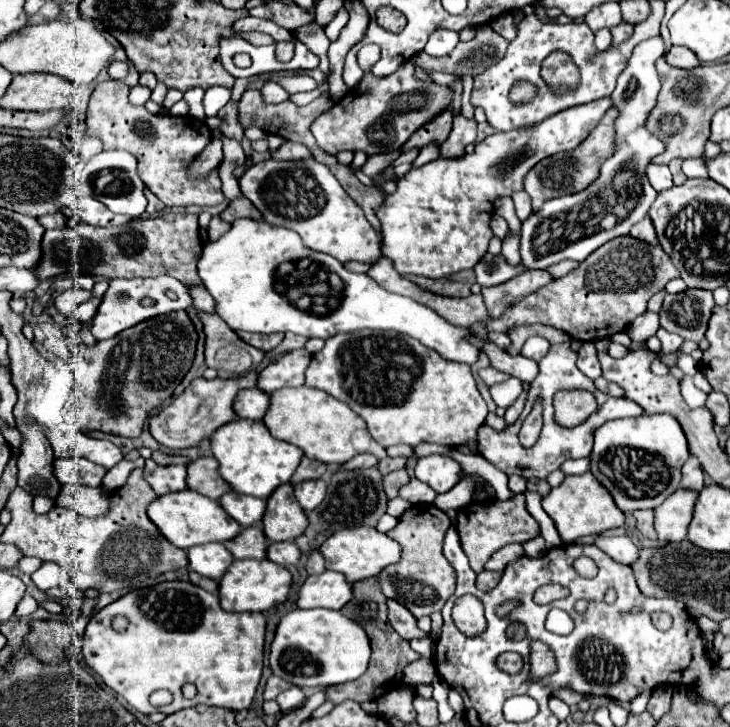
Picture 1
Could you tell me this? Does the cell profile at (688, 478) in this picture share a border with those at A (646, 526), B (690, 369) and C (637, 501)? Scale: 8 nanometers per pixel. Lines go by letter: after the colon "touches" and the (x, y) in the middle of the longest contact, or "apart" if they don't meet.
A: apart
B: apart
C: touches (680, 471)

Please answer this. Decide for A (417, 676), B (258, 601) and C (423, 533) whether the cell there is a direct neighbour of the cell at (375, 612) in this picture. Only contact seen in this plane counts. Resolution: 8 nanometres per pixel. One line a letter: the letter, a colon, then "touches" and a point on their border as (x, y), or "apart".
A: touches (405, 667)
B: apart
C: touches (380, 587)

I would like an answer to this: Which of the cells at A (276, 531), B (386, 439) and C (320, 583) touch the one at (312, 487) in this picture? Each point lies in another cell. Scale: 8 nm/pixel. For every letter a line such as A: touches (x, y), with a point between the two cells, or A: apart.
A: touches (297, 500)
B: apart
C: apart

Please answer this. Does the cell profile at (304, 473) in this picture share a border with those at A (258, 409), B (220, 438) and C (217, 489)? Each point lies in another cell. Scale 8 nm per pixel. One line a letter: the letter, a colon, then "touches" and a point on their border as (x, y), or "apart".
A: apart
B: touches (296, 468)
C: apart

